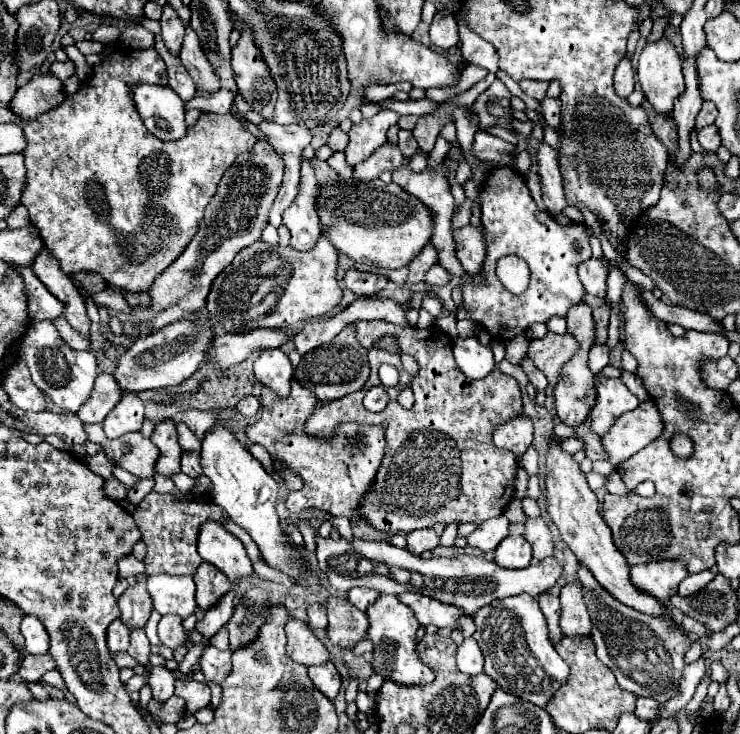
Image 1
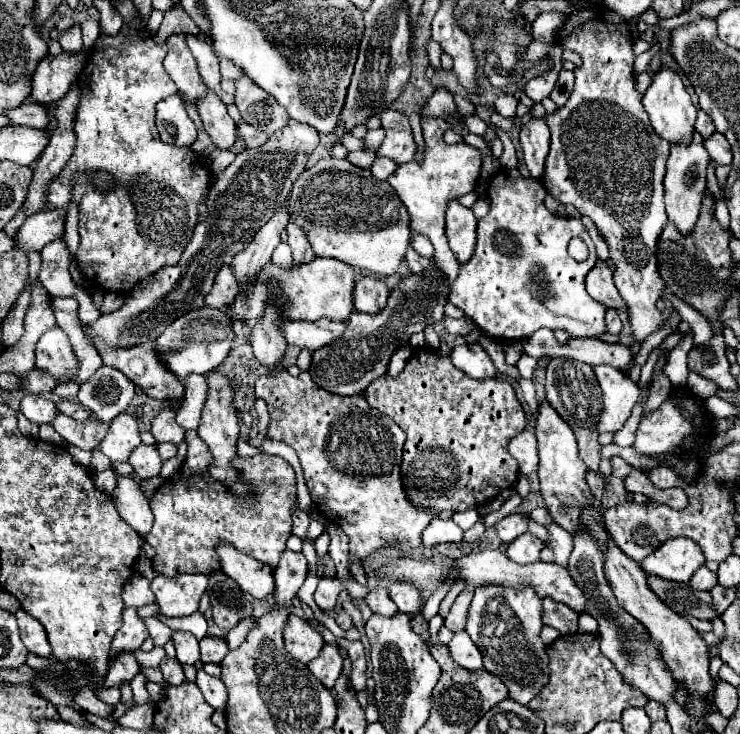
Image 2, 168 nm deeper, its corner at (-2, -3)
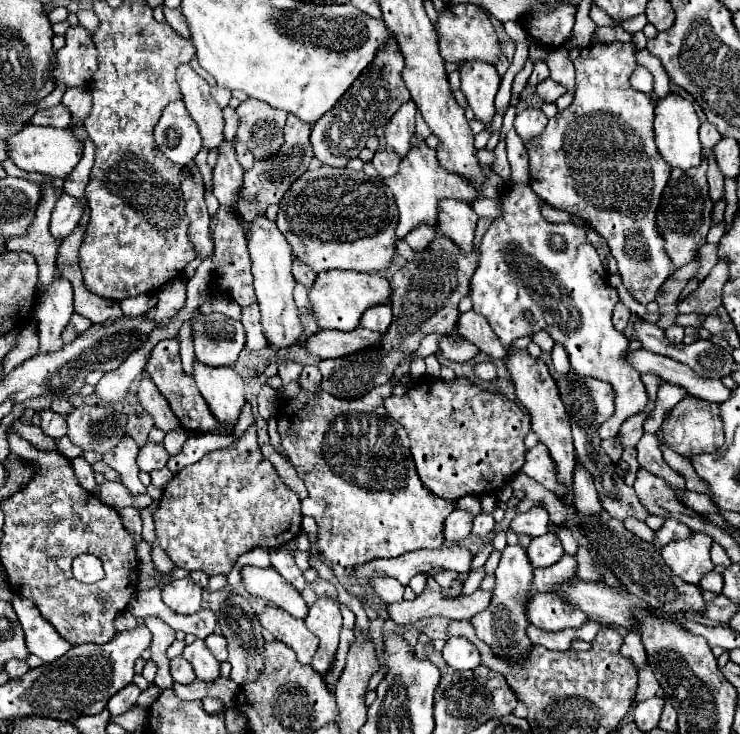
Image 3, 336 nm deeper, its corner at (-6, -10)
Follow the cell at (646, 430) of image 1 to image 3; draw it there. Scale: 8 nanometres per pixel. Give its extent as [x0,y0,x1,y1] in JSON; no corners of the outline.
[662,398,724,458]

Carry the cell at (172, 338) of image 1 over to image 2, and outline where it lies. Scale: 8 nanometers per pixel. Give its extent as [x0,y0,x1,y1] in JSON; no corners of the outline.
[156,307,234,379]

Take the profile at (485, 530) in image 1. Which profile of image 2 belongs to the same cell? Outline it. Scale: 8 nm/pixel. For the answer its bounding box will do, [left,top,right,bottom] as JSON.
[496,513,530,543]

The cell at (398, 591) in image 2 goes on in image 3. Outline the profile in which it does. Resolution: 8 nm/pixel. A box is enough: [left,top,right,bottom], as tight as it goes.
[372,576,404,604]

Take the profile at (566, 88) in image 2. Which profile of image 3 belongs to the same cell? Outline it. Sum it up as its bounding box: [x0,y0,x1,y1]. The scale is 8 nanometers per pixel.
[546,48,576,92]

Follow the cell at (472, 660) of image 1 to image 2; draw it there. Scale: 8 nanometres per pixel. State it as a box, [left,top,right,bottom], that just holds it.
[446,631,482,671]

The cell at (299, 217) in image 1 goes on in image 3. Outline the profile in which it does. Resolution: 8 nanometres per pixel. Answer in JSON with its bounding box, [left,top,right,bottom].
[292,258,316,288]

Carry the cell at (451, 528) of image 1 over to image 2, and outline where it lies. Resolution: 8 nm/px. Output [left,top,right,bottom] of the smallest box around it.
[452,507,480,531]

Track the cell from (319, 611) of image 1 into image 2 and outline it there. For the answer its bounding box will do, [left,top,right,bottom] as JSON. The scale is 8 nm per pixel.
[314,575,344,613]

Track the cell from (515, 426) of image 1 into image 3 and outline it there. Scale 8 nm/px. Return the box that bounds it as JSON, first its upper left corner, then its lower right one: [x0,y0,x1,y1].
[522,444,570,496]

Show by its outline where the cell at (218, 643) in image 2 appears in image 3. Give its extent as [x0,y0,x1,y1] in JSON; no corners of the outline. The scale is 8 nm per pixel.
[206,634,226,662]

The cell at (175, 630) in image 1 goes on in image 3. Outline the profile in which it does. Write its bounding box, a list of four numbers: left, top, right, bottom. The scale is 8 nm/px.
[182,640,220,680]

